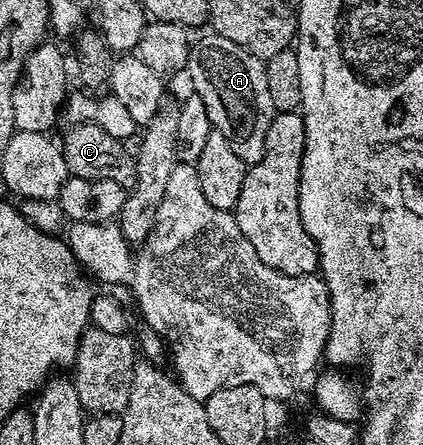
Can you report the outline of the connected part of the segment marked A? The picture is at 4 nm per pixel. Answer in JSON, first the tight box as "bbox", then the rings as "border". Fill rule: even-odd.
{"bbox":[187,35,274,166],"border":[[[209,35],[191,46],[187,73],[192,80],[191,92],[206,103],[206,115],[210,115],[212,128],[226,135],[226,143],[234,147],[234,155],[238,155],[245,166],[258,163],[264,154],[266,131],[274,116],[270,91],[266,88],[264,61],[238,47],[238,43],[230,43],[230,39]]]}

